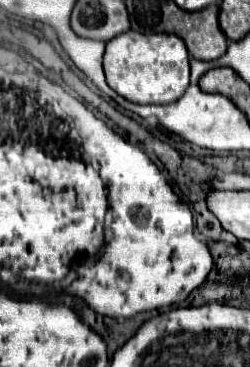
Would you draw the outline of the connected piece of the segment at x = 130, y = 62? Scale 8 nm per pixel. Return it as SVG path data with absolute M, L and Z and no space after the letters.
M128 30L106 44L104 74L108 86L136 104L176 102L190 84L190 56L182 38L174 34L142 34Z

